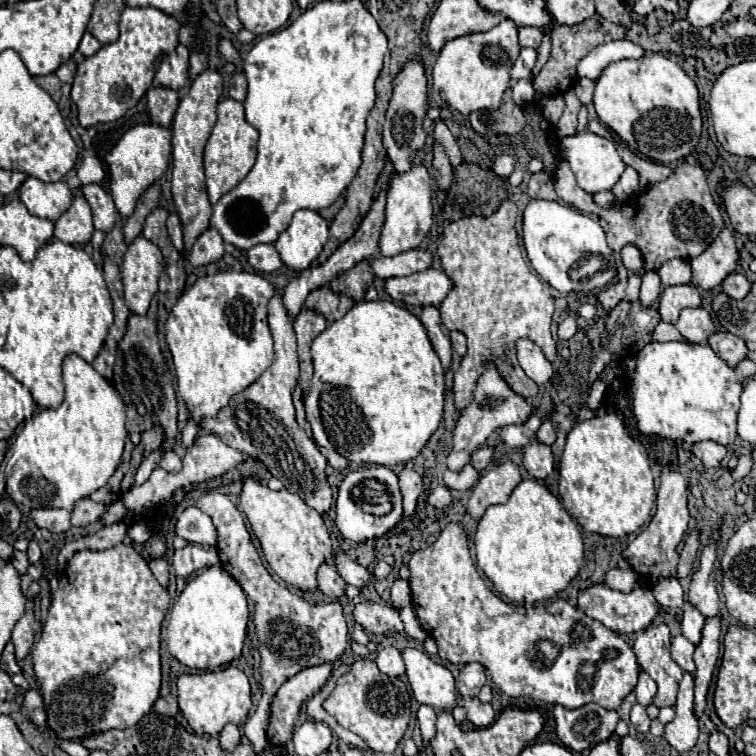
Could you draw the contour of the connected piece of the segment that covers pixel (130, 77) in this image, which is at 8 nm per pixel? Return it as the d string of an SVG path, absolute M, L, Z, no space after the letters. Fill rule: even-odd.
M124 8L120 18L120 38L112 44L104 44L94 56L78 64L72 100L78 106L80 126L88 128L100 122L114 122L122 118L126 110L134 108L152 86L160 60L176 48L178 32L178 18L158 8Z

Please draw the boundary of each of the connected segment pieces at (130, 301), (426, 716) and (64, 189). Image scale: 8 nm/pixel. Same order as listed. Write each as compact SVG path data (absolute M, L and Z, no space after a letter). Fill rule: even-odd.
M136 236L122 258L122 284L128 308L134 314L146 314L154 292L158 290L158 274L162 268L162 252L144 236Z
M422 704L420 710L418 710L418 724L420 724L420 732L422 732L422 738L428 742L434 738L436 734L436 728L434 728L434 722L436 722L436 710L432 706L426 706Z
M28 176L18 194L30 214L48 218L52 222L56 222L72 204L72 192L64 180L42 182L34 176Z

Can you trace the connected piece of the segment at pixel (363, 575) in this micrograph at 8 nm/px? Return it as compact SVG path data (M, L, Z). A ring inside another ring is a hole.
M338 552L334 556L334 564L336 564L336 570L340 572L340 576L344 578L346 584L360 588L368 582L370 572L364 566L360 566L356 560L352 560L346 552Z

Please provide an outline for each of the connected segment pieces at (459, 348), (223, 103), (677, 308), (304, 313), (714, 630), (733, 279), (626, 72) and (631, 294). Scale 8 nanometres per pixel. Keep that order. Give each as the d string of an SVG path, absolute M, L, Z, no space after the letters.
M454 330L454 332L450 332L450 340L452 340L452 348L458 352L458 356L464 356L466 354L466 338L464 338L464 334Z
M232 98L220 100L218 104L218 120L212 128L204 150L204 172L206 172L206 190L210 196L210 204L216 204L224 194L228 194L240 180L246 178L256 160L256 142L258 132L244 118L244 106Z
M692 284L682 286L668 286L664 288L658 304L658 312L664 322L674 324L682 312L682 308L696 308L700 306L700 292Z
M302 308L300 314L294 318L294 330L298 336L298 360L300 360L300 386L302 390L310 388L312 380L312 358L310 346L312 340L326 328L326 318L310 308Z
M710 616L702 628L702 640L696 646L694 662L696 662L696 686L694 686L694 708L696 714L702 714L706 706L706 694L712 680L712 672L718 660L720 650L720 616Z
M734 272L734 274L726 276L726 280L722 282L722 292L734 300L742 300L750 292L750 282L746 280L744 274Z
M646 54L638 60L608 64L596 80L594 108L598 118L606 122L630 150L670 166L688 156L702 134L698 88L678 62L663 54Z
M634 272L634 274L630 274L630 278L628 278L628 288L626 288L626 300L636 300L638 298L638 294L640 294L640 280L642 280L642 276L638 274L638 272Z

